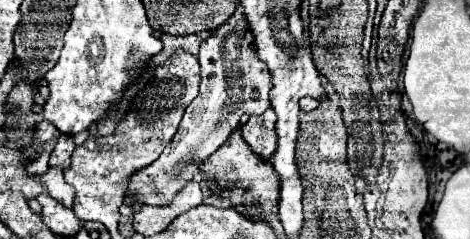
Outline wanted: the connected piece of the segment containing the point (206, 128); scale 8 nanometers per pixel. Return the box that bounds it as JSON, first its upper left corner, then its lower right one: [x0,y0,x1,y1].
[126,24,272,206]

